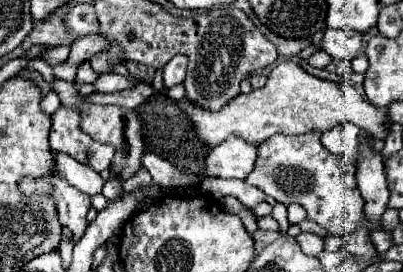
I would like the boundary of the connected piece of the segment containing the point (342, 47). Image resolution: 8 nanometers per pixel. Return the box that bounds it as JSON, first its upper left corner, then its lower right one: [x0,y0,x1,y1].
[322,30,362,60]

